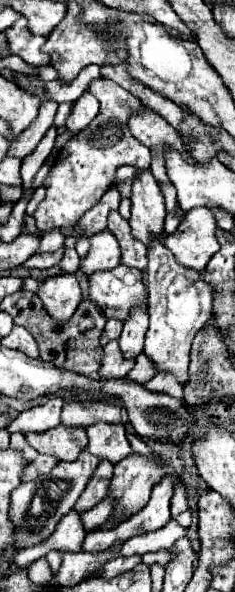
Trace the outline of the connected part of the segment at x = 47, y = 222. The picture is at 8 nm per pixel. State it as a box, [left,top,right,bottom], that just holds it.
[35,77,151,231]

